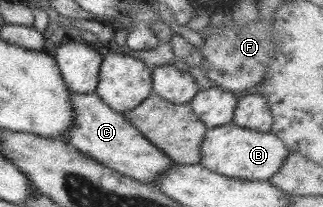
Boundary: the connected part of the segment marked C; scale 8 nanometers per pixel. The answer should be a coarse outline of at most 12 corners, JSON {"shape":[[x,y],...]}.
{"shape":[[71,92],[61,139],[151,184],[176,164],[98,94]]}

